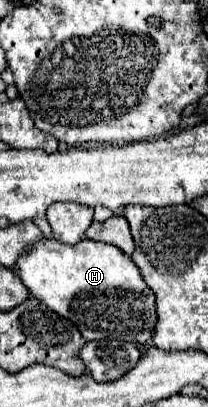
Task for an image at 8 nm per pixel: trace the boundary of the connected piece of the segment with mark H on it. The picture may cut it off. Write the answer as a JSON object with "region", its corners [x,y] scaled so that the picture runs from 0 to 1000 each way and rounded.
{"region":[[[197,585],[82,634],[91,683],[149,727],[197,737],[284,776],[361,791],[399,830],[563,830],[707,845],[736,826],[755,767],[745,727],[688,693],[668,658],[572,609],[399,585],[361,604],[303,604],[264,585]]]}

